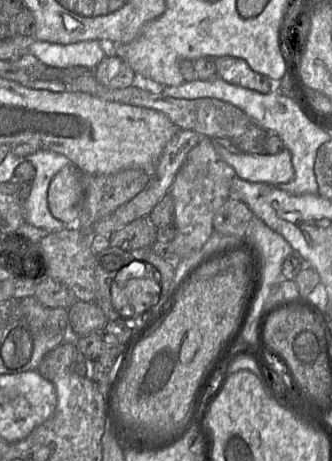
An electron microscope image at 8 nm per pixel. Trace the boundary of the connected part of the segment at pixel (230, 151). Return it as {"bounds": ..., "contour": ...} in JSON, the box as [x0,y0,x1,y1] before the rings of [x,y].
{"bounds":[215,141,294,186],"contour":[[[215,141],[215,148],[221,159],[243,180],[277,186],[294,176],[291,153],[286,148],[276,155],[240,152],[232,148],[232,141]]]}

